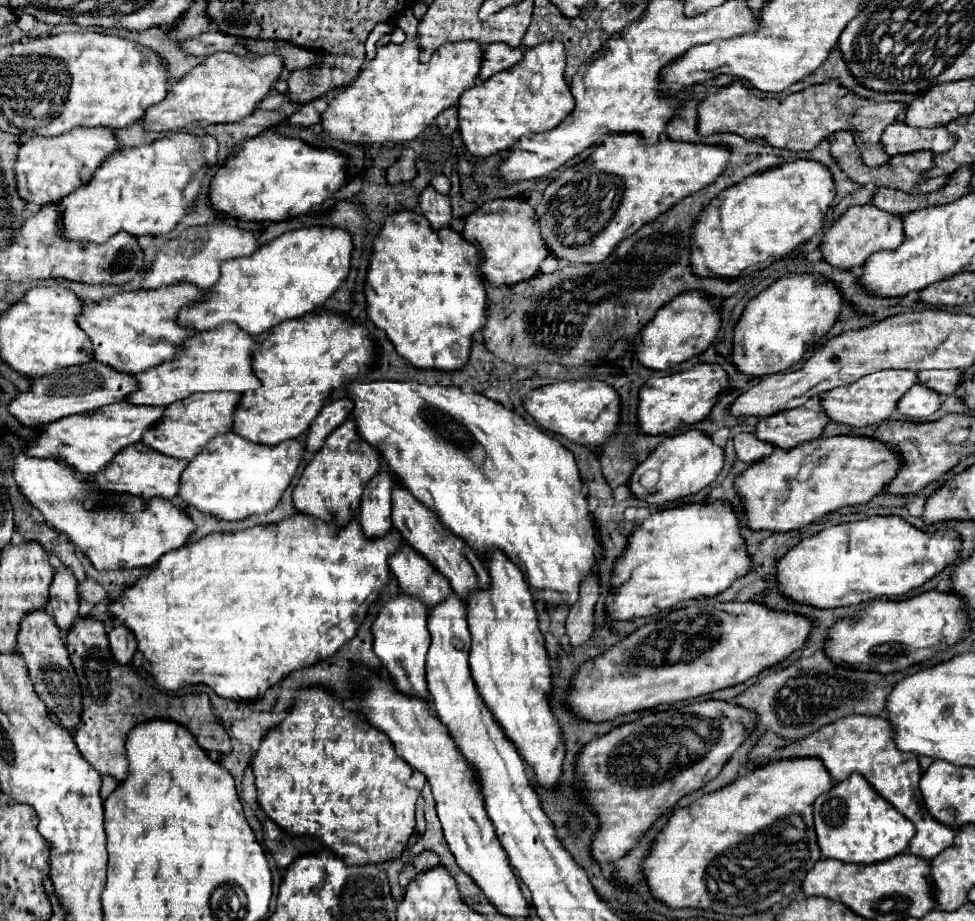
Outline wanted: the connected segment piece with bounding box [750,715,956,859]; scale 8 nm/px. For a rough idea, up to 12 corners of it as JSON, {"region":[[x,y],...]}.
{"region":[[842,717],[796,743],[766,733],[750,761],[820,757],[914,823],[908,853],[936,857],[956,831],[920,805],[918,755],[888,719]]}

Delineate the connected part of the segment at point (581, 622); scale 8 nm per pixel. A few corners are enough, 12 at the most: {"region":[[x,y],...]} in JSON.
{"region":[[598,577],[580,587],[570,607],[566,635],[580,647],[594,635]]}

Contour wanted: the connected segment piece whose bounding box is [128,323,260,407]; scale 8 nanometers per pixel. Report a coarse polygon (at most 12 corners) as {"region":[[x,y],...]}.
{"region":[[238,325],[200,331],[174,361],[136,375],[134,405],[256,391],[256,341]]}

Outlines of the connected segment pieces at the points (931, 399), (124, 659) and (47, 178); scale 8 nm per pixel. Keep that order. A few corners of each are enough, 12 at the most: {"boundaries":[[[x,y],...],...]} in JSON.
{"boundaries":[[[916,383],[898,401],[908,417],[930,417],[940,395]],[[114,625],[108,633],[116,661],[130,663],[136,639],[126,625]],[[112,129],[30,137],[18,193],[60,203],[114,153]]]}

